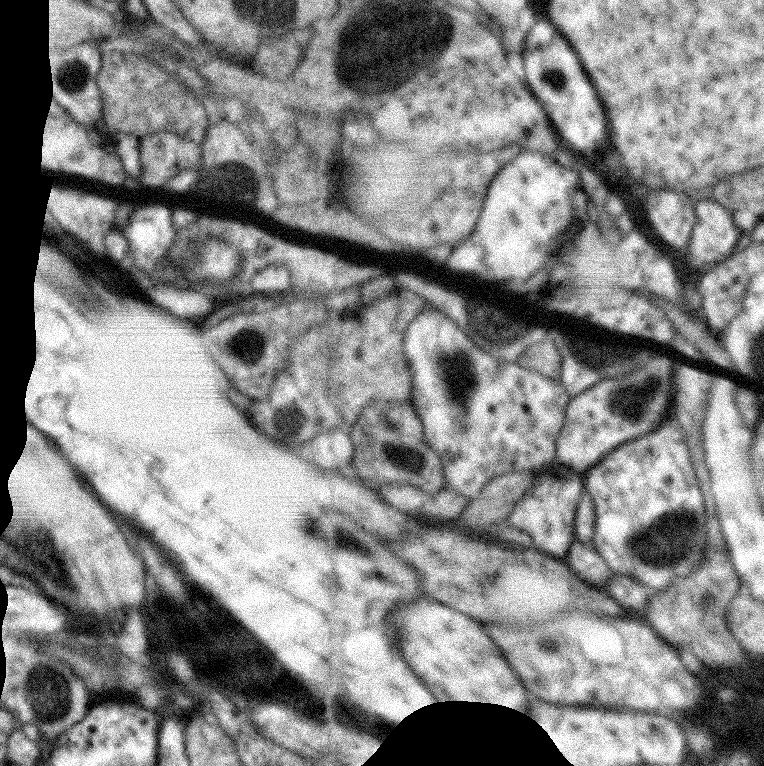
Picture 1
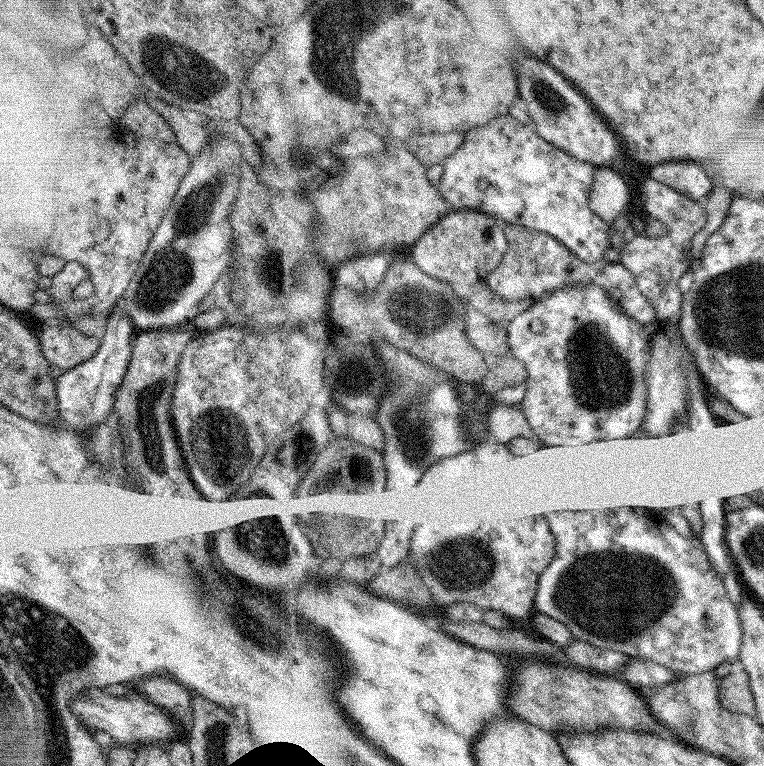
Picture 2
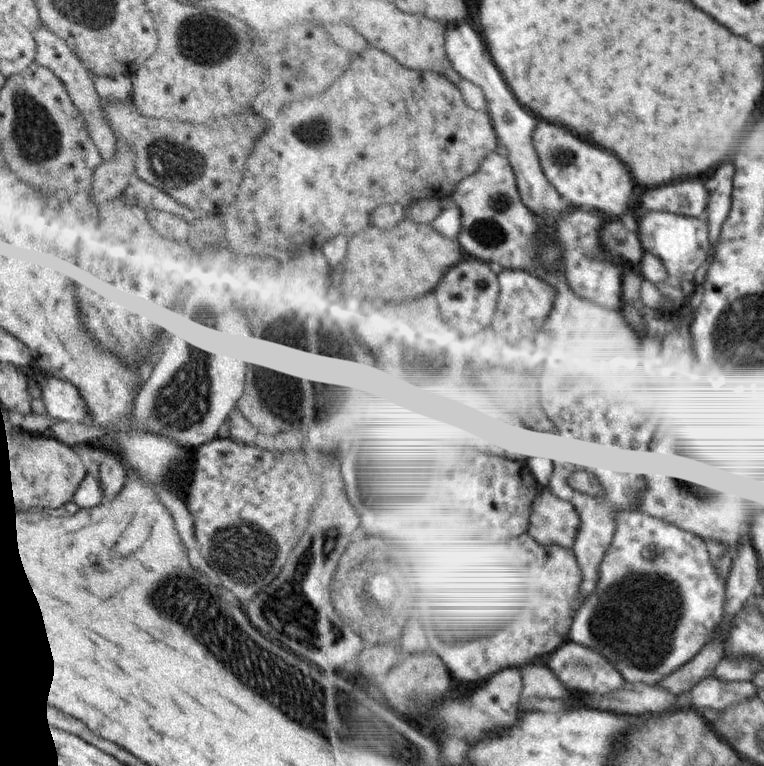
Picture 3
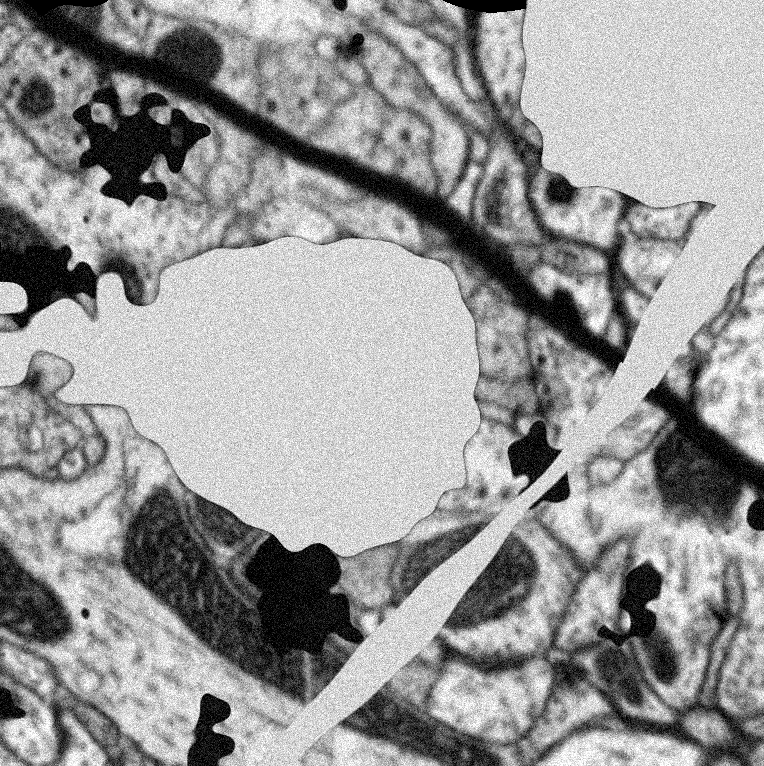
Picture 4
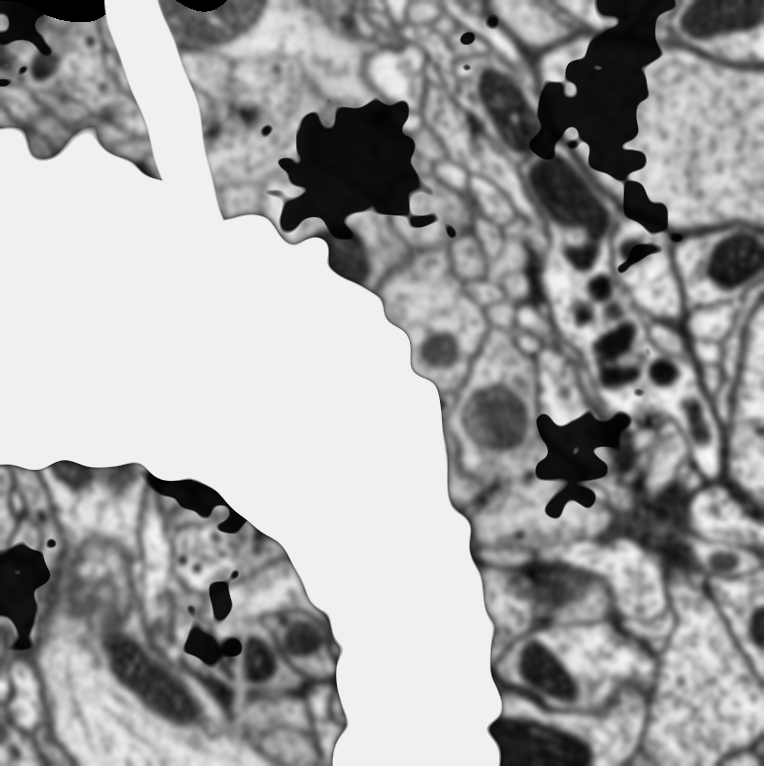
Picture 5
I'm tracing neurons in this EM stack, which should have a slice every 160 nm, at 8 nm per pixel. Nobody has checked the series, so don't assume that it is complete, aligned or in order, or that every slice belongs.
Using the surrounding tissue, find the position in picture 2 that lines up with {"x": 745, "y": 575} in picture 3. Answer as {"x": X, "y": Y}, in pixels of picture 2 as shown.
{"x": 713, "y": 575}

